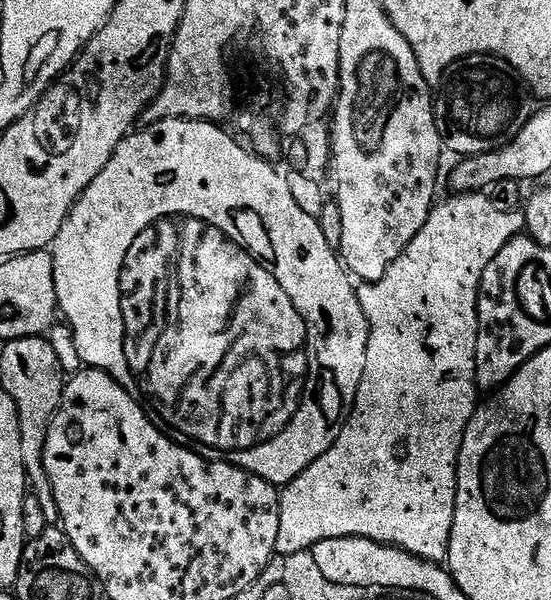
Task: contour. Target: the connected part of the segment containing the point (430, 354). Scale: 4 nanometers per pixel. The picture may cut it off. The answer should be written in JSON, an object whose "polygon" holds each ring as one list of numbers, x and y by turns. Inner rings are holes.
{"polygon":[[455,194,452,200,436,203,431,209,425,226,409,242,403,255,385,270,385,278,374,282,363,282,358,285,357,291,361,310,365,310,365,318,371,333,369,346,365,350,365,374,361,378,361,386,357,390,355,405,347,417,345,426,333,442,333,446,321,458,310,464,296,480,282,489,279,498,279,533,277,534,278,555,293,558,298,552,310,553,317,542,325,542,329,538,349,538,360,536,369,538,378,544,392,544,394,548,405,550,422,560,434,564,443,564,449,554,449,538,453,530,453,514,455,513,455,491,457,490,457,470,459,469,459,451,465,430,473,418,477,407,475,392,475,359,477,358,477,334,479,333,479,315,477,302,479,301,479,283,493,258,497,258,499,251,504,248,514,236,524,231,524,217,518,211,505,213,493,205,483,194]]}

